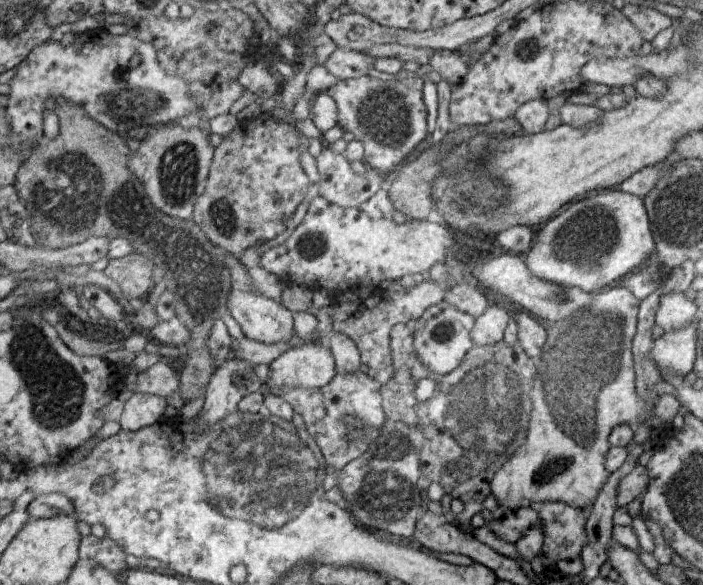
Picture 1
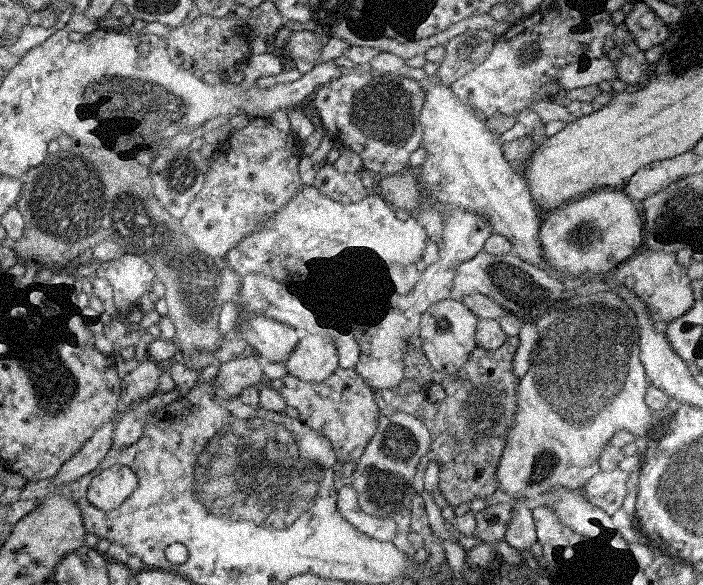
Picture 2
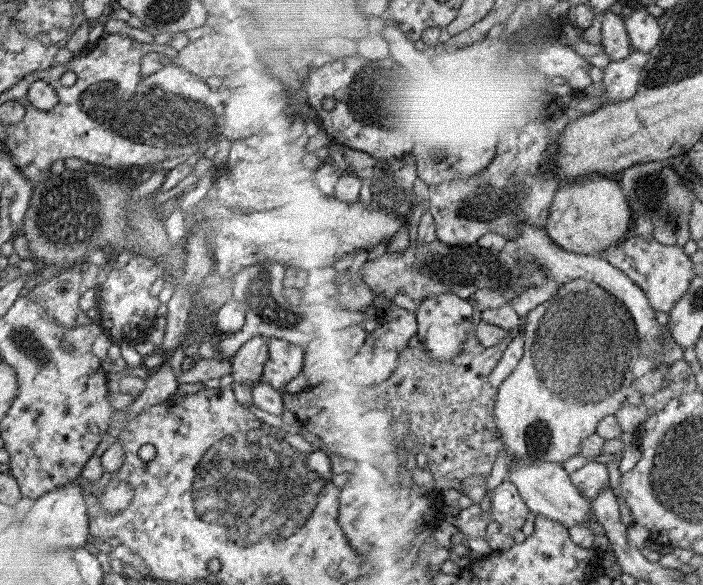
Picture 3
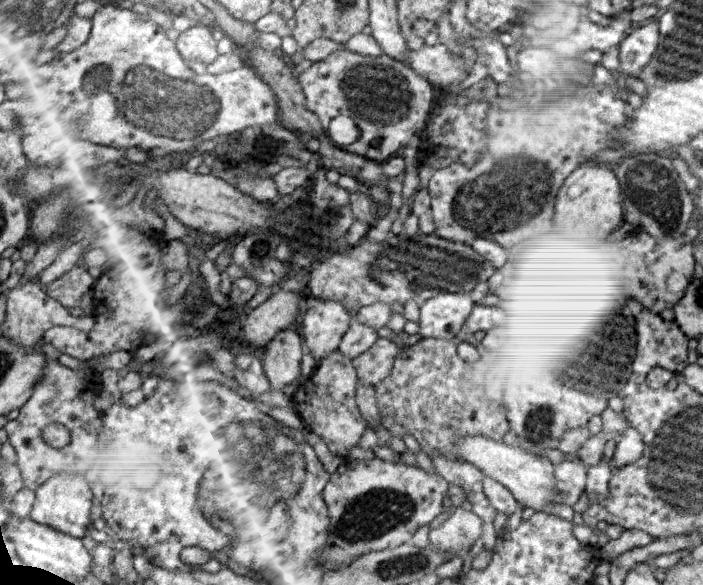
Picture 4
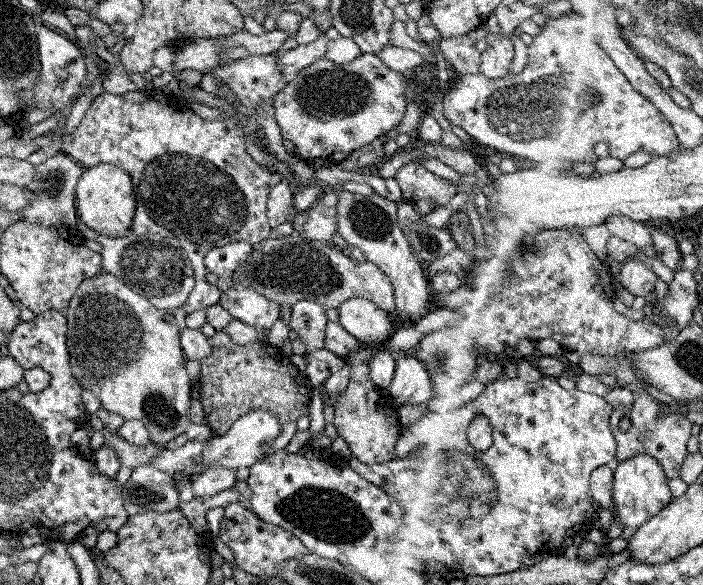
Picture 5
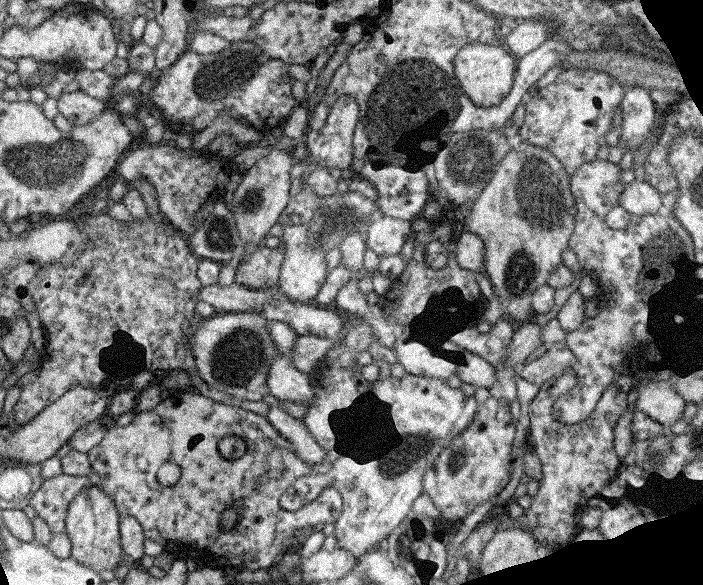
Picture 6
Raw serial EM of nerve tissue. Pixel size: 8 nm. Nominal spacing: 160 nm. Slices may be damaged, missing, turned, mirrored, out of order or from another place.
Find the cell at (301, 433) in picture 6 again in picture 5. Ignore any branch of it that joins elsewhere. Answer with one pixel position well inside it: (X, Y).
(411, 435)

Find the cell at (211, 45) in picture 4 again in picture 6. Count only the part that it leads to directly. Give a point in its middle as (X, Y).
(78, 108)

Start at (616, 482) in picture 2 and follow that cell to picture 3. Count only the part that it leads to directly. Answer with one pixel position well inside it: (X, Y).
(592, 479)

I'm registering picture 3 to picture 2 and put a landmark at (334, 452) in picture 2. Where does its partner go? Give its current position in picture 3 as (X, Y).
(339, 459)

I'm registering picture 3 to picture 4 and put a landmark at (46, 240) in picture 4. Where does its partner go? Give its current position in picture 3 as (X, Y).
(44, 240)

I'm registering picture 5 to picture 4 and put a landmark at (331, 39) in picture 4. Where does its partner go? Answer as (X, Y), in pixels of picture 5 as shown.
(369, 41)

